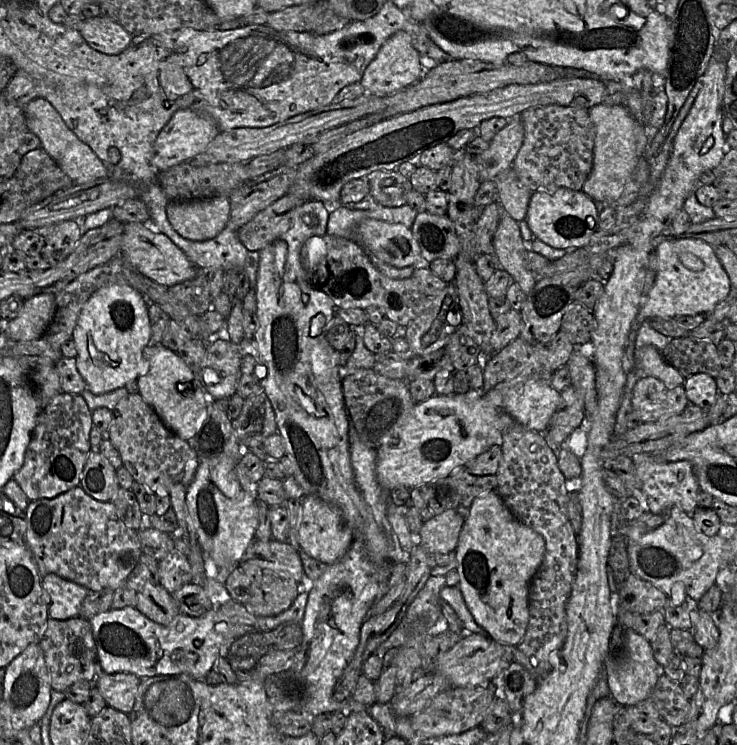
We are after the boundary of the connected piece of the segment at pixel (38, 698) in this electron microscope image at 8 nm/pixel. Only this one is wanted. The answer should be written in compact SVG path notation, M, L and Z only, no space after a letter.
M39 643L29 644L3 671L2 698L16 729L29 729L45 714L51 699L51 680Z

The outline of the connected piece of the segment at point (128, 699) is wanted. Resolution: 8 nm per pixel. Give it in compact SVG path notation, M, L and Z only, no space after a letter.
M100 672L93 683L101 693L107 706L129 714L135 704L141 678L133 673Z

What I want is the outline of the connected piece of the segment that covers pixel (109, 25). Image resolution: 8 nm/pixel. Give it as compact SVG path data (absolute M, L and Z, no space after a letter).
M102 16L83 19L79 32L91 48L110 55L122 53L132 41L132 35L119 22Z

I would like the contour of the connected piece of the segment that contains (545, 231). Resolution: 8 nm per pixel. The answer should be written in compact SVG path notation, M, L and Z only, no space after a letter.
M565 187L555 191L533 192L525 218L534 238L557 249L575 250L585 247L600 229L598 203L583 190Z

